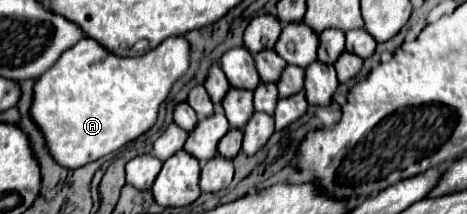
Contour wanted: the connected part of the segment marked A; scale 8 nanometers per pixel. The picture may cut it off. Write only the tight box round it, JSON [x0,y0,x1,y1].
[31,37,191,169]

